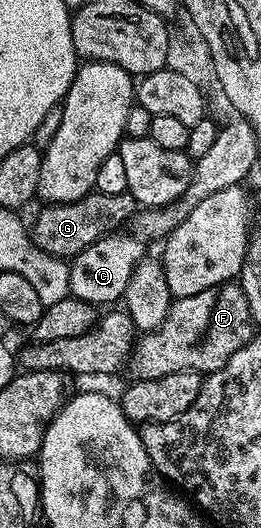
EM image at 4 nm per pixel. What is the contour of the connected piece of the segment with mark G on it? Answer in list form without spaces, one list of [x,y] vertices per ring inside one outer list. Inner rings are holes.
[[[127,192],[118,196],[105,194],[87,194],[82,200],[73,202],[54,202],[39,207],[36,219],[30,222],[30,237],[39,250],[45,250],[55,258],[71,260],[90,244],[107,234],[119,231],[120,226],[129,221],[137,213],[138,204],[134,196]]]

